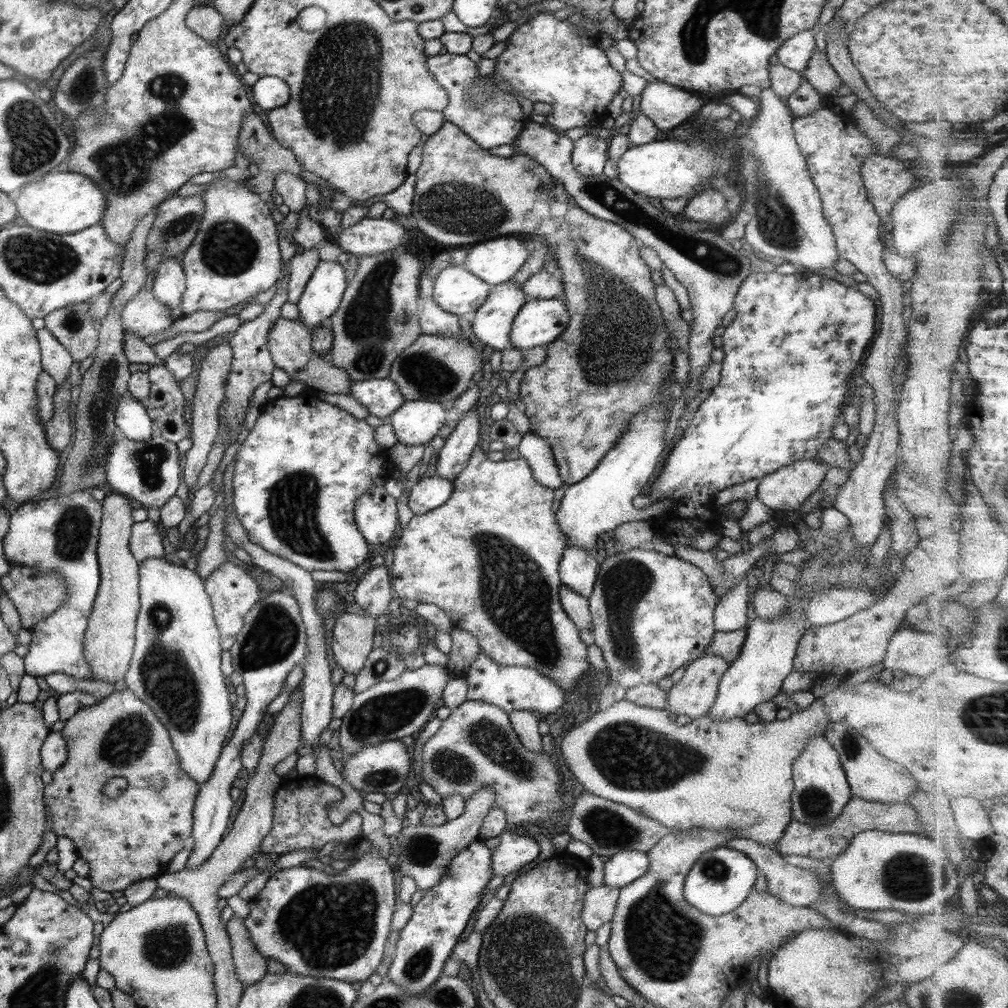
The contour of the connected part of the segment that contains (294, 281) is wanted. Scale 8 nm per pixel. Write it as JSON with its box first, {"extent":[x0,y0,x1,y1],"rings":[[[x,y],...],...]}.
{"extent":[287,249,320,304],"rings":[[[317,249],[305,250],[291,258],[289,263],[289,278],[287,280],[287,300],[297,304],[304,292],[306,283],[318,268],[320,256]]]}

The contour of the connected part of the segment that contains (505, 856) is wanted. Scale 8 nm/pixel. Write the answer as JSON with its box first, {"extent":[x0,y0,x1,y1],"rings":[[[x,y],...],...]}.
{"extent":[492,829,540,876],"rings":[[[504,829],[500,845],[492,855],[493,876],[506,876],[538,858],[540,845],[529,835],[518,836]]]}

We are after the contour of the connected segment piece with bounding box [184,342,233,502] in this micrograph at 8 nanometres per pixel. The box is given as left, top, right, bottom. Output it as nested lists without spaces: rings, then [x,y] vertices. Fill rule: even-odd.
[[[223,342],[215,347],[210,348],[206,358],[201,364],[201,371],[197,389],[194,395],[193,423],[192,428],[192,447],[186,452],[186,465],[184,466],[185,482],[189,488],[189,500],[194,498],[194,491],[190,488],[195,486],[198,480],[198,474],[206,464],[208,452],[218,438],[219,429],[219,410],[218,407],[223,402],[225,395],[225,376],[228,374],[233,360],[233,346],[228,342]]]

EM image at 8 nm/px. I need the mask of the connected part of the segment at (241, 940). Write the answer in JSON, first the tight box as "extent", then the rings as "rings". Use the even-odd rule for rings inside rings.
{"extent":[225,916,268,987],"rings":[[[234,916],[225,927],[229,932],[232,956],[240,982],[246,987],[254,984],[267,973],[268,960],[254,946],[243,919]]]}

